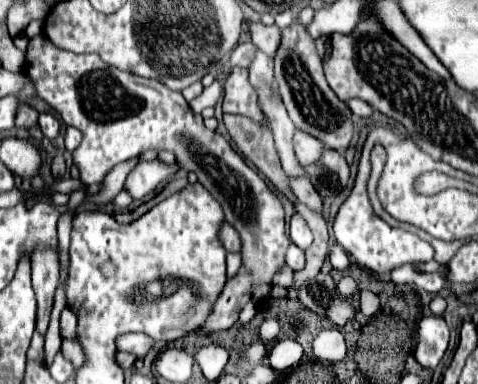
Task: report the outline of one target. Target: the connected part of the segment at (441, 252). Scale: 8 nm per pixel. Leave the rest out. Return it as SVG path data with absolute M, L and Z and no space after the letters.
M419 228L419 232L417 232L417 236L421 236L423 240L427 240L427 242L435 248L435 260L437 260L439 264L447 264L447 262L453 258L453 242L437 240L437 238L429 236L427 232L423 232L421 228Z

